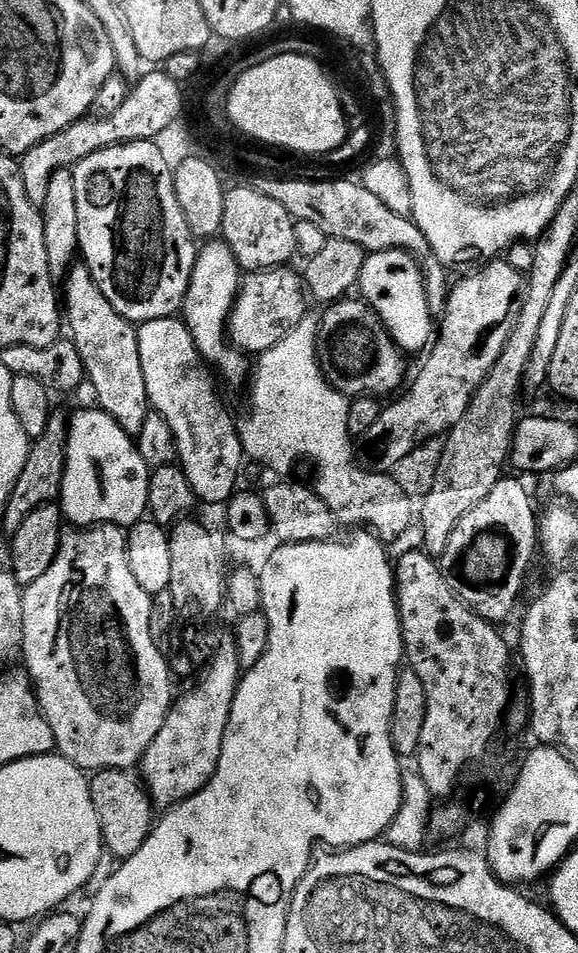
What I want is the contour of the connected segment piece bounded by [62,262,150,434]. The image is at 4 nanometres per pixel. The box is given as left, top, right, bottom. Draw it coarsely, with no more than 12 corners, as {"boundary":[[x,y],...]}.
{"boundary":[[87,264],[62,312],[95,403],[123,432],[150,415],[133,321]]}

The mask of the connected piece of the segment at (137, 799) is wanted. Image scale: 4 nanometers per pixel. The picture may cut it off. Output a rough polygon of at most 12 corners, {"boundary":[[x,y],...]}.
{"boundary":[[128,770],[88,789],[107,855],[129,860],[154,827],[154,806]]}

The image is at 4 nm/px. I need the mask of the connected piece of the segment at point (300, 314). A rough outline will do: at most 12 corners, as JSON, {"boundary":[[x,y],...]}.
{"boundary":[[299,271],[241,279],[227,339],[269,352],[305,316]]}

